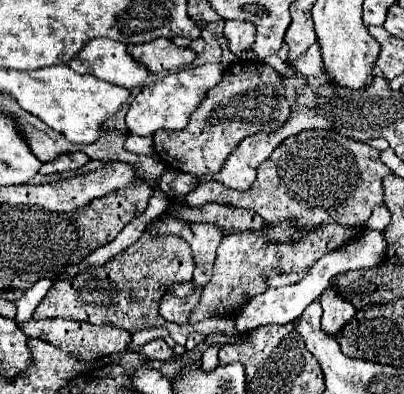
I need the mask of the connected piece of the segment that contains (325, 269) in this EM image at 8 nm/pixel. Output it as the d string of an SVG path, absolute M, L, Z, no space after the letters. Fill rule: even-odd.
M363 229L361 235L357 235L357 239L353 239L353 243L345 243L345 247L337 247L337 251L329 251L329 255L323 255L317 263L313 263L313 267L309 269L309 275L301 283L289 285L287 293L285 293L285 287L267 289L265 293L255 296L243 305L241 311L235 317L237 331L240 334L245 334L260 326L283 325L289 323L289 321L295 321L305 311L307 305L311 305L315 299L319 299L319 295L331 283L333 275L353 271L353 269L369 269L369 267L375 267L377 263L381 263L385 259L383 257L385 255L385 245L387 243L383 239L383 233L373 231L373 229Z

